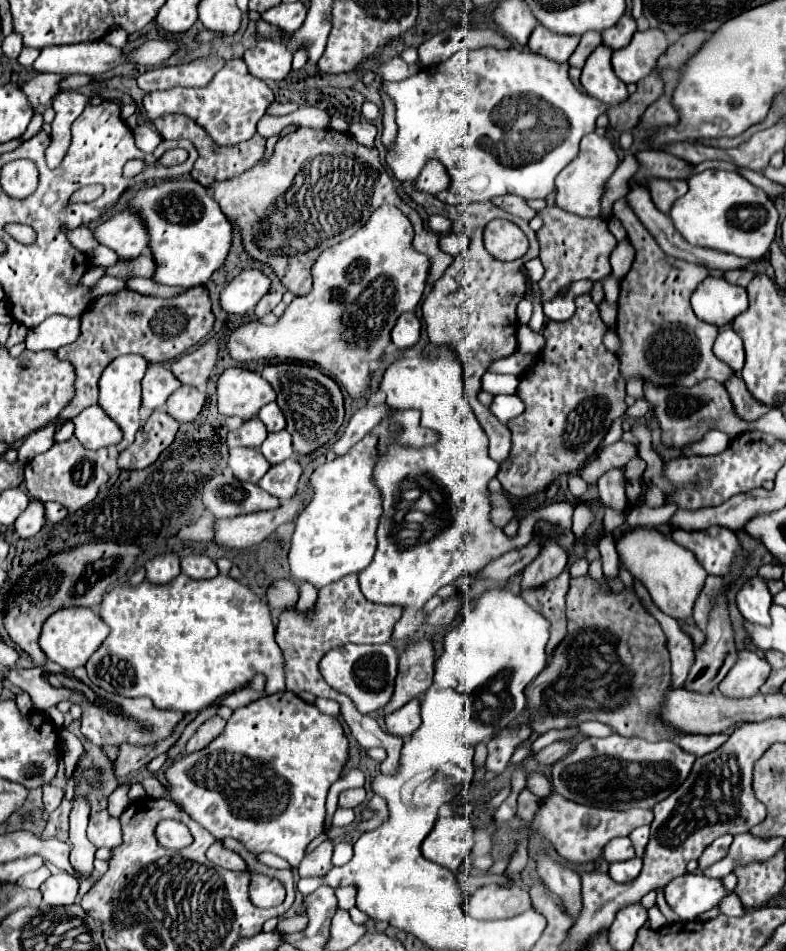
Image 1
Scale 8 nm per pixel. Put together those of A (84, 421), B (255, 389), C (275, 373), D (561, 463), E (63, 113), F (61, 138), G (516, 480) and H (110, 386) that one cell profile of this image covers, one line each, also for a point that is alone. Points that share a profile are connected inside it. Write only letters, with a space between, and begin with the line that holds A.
A
B
C
D G
E F
H

